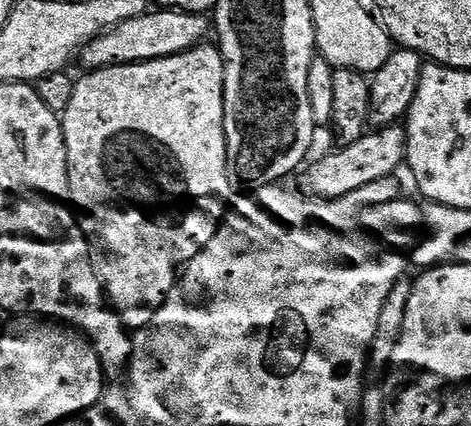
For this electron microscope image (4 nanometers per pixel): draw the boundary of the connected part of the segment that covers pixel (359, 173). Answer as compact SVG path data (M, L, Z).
M393 125L369 130L358 141L337 146L337 151L322 156L317 163L307 164L303 172L303 190L321 199L341 199L362 189L362 185L370 185L374 181L382 181L382 177L396 175L399 167L403 168L406 163L404 154L407 136L408 132L403 126Z

